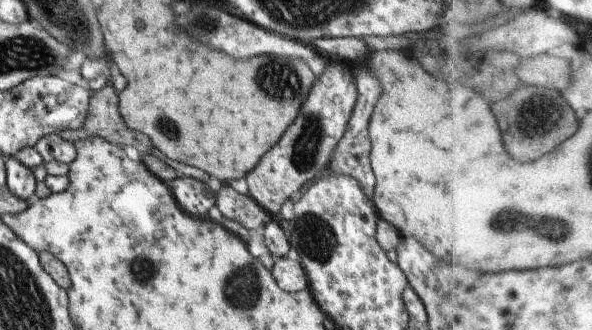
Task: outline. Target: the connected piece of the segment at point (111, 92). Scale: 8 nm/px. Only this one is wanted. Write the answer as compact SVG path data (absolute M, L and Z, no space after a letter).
M111 80L104 88L94 93L89 109L86 122L79 129L60 132L59 135L72 142L97 136L121 147L132 145L142 155L155 153L150 139L145 134L137 133L126 126L120 112L120 96L112 86Z

